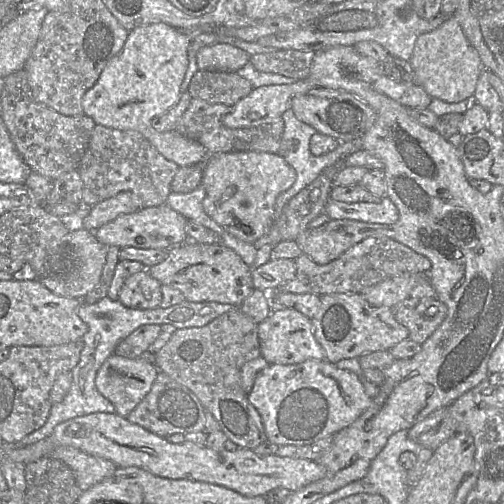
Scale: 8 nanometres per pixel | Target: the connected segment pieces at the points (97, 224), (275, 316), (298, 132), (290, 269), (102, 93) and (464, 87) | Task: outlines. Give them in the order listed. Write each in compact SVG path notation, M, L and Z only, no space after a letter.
M121 192L91 206L89 214L84 219L83 227L94 232L118 216L136 212L143 207L138 196L131 192Z
M294 308L272 311L258 324L258 338L261 356L269 364L297 364L309 359L324 360L325 351L316 340L313 332L312 319Z
M291 108L287 109L283 113L282 120L284 122L284 130L280 138L280 149L278 155L282 156L284 160L294 168L296 171L296 180L288 190L282 192L277 197L275 203L274 219L281 214L288 201L298 194L303 188L313 182L325 168L335 164L339 160L346 159L348 155L359 149L362 149L361 138L359 138L358 140L340 143L335 150L327 154L314 156L309 149L309 140L312 135L317 133L317 131L312 126L298 120Z
M294 259L270 260L252 269L252 279L255 289L274 293L282 284L296 276L296 262Z
M165 23L129 31L122 50L109 60L97 82L84 94L84 114L99 125L138 131L159 153L180 167L204 164L208 155L202 144L175 131L158 132L151 125L155 116L167 112L179 101L190 42L188 32Z
M453 16L448 17L438 28L417 38L409 65L414 83L421 86L431 98L448 103L473 99L477 80L484 68L478 52Z

